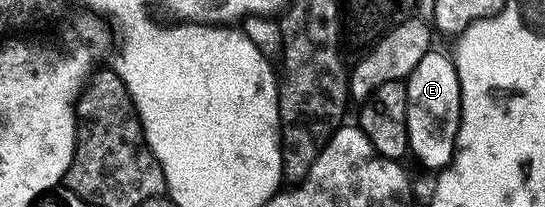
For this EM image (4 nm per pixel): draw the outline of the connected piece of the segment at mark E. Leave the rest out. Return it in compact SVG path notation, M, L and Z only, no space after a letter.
M429 49L414 65L406 80L406 125L408 146L426 167L443 169L456 154L456 135L460 131L460 82L456 64L437 49Z

